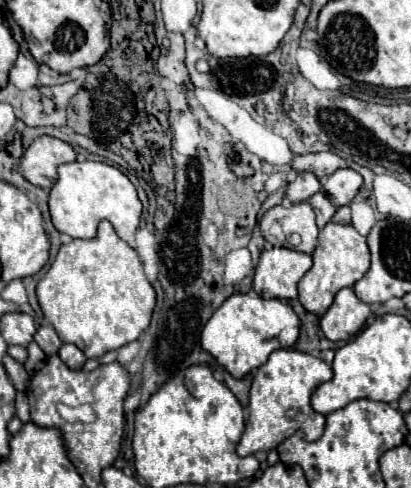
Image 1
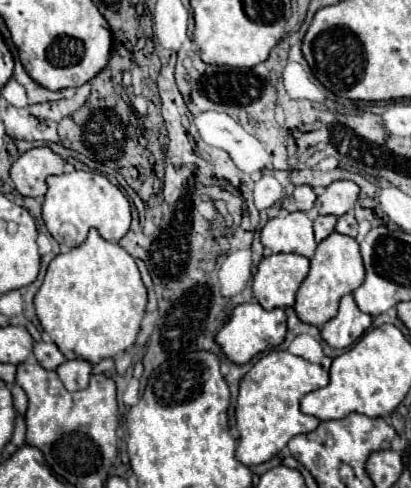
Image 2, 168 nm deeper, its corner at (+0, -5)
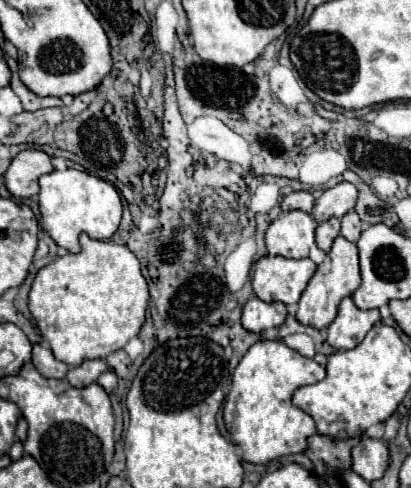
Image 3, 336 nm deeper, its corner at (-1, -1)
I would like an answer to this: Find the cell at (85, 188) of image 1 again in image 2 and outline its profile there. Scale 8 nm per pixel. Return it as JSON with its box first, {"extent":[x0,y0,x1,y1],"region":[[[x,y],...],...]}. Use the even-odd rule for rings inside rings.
{"extent":[43,171,131,247],"region":[[[71,171],[47,177],[49,191],[43,203],[43,221],[57,243],[77,247],[85,241],[91,227],[99,229],[101,237],[119,243],[131,227],[131,203],[119,187],[97,171]]]}

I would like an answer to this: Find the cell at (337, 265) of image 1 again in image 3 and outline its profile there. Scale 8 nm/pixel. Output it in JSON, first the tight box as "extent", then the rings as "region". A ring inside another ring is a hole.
{"extent":[296,237,360,329],"region":[[[336,237],[330,253],[326,255],[324,263],[316,269],[314,277],[310,279],[308,287],[304,289],[300,301],[298,301],[298,311],[296,319],[302,325],[310,325],[314,329],[326,329],[338,311],[338,303],[344,297],[350,297],[356,289],[360,287],[360,269],[358,269],[358,249],[354,243],[346,241],[344,237]]]}

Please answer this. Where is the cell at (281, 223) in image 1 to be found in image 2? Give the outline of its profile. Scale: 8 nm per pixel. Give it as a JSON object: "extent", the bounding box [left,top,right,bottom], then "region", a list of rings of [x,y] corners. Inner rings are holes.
{"extent":[261,213,315,259],"region":[[[281,213],[265,223],[261,229],[261,243],[271,253],[299,253],[307,259],[315,253],[313,225],[307,213]]]}

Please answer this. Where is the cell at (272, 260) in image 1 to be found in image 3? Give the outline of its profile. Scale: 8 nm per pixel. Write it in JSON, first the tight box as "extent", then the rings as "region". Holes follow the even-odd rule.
{"extent":[252,255,316,305],"region":[[[264,255],[254,265],[252,287],[262,301],[280,301],[286,305],[298,303],[314,271],[316,263],[312,259]]]}

